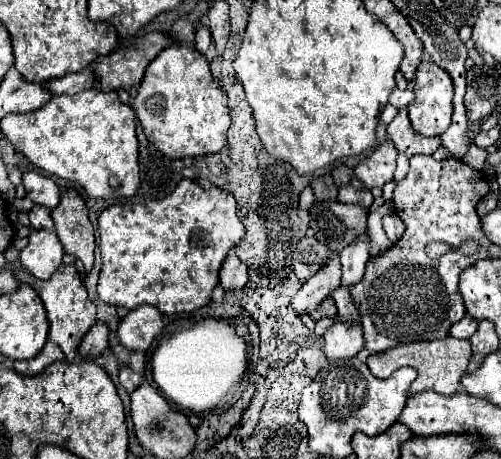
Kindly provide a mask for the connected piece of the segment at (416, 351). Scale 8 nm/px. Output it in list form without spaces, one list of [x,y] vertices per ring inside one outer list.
[[[448,334],[446,338],[440,338],[440,340],[398,344],[398,346],[394,346],[394,350],[370,354],[366,364],[368,364],[368,368],[372,370],[372,374],[376,378],[386,378],[386,376],[390,376],[394,370],[398,370],[402,366],[414,366],[418,370],[418,378],[415,379],[412,387],[410,387],[411,394],[424,392],[424,390],[434,390],[438,394],[454,394],[460,388],[460,378],[466,372],[466,366],[470,362],[470,358],[472,358],[470,342],[452,338]]]

